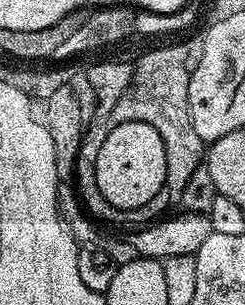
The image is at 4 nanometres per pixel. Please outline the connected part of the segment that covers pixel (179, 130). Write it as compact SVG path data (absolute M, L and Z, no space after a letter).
M194 38L194 40L186 40L178 44L160 46L144 53L140 58L137 57L135 59L137 70L132 85L118 98L117 102L107 109L111 115L110 124L126 121L126 118L129 118L130 121L150 123L160 131L161 139L164 140L165 150L166 184L164 192L172 202L178 200L185 185L188 184L192 174L203 163L205 157L206 144L200 140L200 136L196 135L196 130L192 127L191 116L188 112L188 81L191 80L191 72L196 64L199 63L201 55L201 39Z

